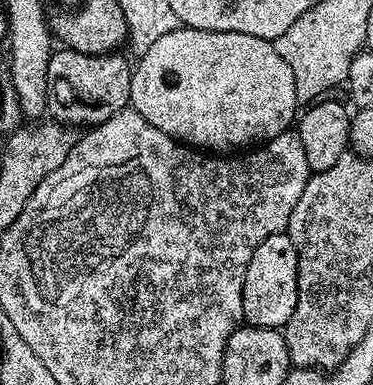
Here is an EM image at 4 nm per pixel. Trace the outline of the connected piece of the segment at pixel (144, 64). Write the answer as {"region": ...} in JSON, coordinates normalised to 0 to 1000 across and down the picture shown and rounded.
{"region":[[[483,65],[464,86],[445,96],[432,96],[399,125],[399,138],[370,145],[351,187],[351,265],[349,275],[399,325],[432,335],[453,356],[501,374],[504,382],[525,387],[598,387],[587,382],[622,382],[617,390],[630,397],[649,395],[654,387],[681,384],[686,377],[713,374],[732,356],[751,351],[756,340],[772,338],[796,309],[796,260],[791,252],[791,213],[786,210],[786,179],[764,161],[764,148],[743,138],[735,109],[724,101],[700,96],[668,96],[668,86],[603,86],[601,81],[552,81],[550,75],[517,75]]]}

